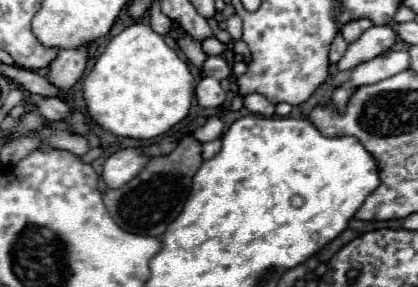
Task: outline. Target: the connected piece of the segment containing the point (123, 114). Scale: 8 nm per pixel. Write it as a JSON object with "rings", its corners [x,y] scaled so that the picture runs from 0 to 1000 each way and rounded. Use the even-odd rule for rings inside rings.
{"rings":[[[328,73],[256,150],[218,254],[199,275],[199,331],[208,352],[213,408],[246,449],[285,477],[366,491],[380,470],[409,456],[447,408],[462,352],[462,261],[452,247],[452,226],[438,206],[428,206],[428,192],[395,150],[395,136],[380,115],[361,101],[356,80]]]}

